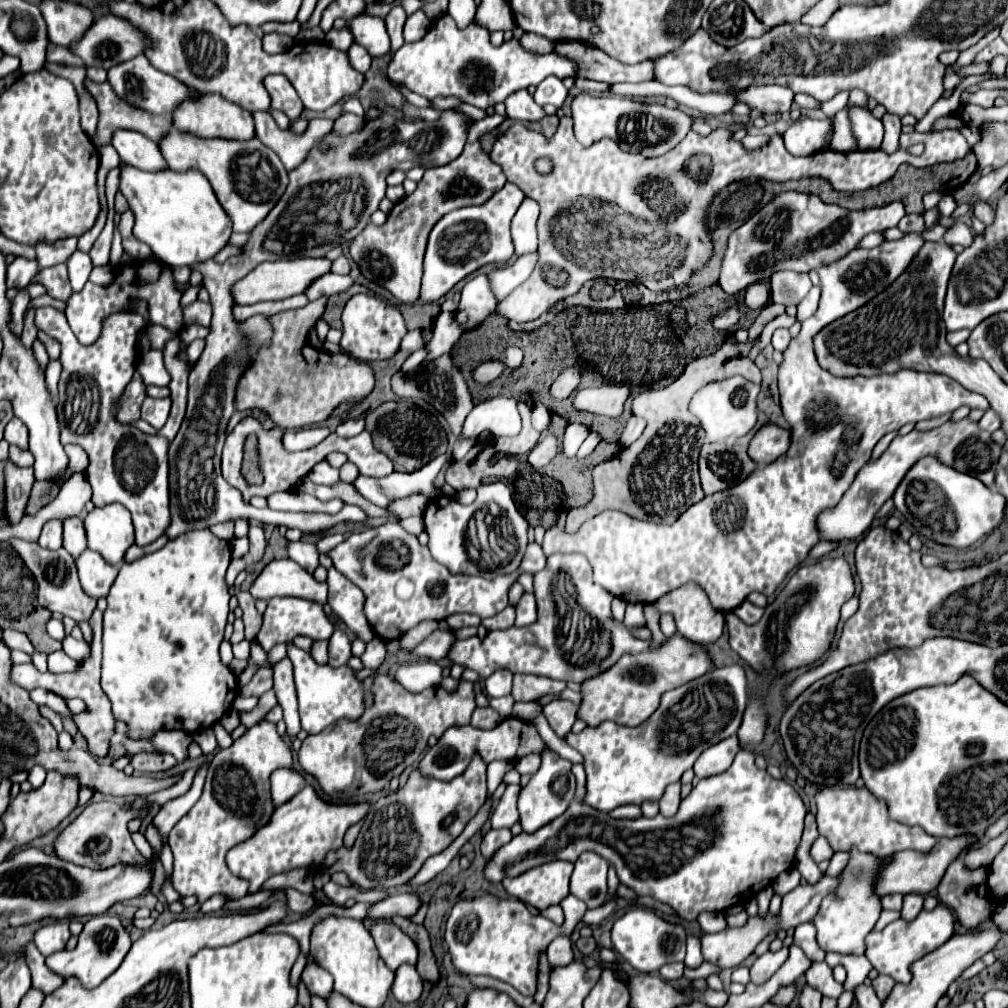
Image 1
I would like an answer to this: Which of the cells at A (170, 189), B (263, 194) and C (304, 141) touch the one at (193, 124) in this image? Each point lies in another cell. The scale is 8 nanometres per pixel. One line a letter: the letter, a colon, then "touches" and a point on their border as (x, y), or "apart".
A: apart
B: touches (211, 137)
C: touches (253, 123)

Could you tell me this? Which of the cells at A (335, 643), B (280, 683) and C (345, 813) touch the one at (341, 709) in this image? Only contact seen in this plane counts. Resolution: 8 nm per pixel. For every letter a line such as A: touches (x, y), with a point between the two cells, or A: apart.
A: touches (336, 666)
B: touches (295, 690)
C: apart

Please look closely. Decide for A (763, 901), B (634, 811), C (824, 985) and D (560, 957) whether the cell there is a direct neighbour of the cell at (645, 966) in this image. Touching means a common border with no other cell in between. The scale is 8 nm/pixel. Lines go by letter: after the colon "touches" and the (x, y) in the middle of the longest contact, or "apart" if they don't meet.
A: apart
B: apart
C: apart
D: apart

